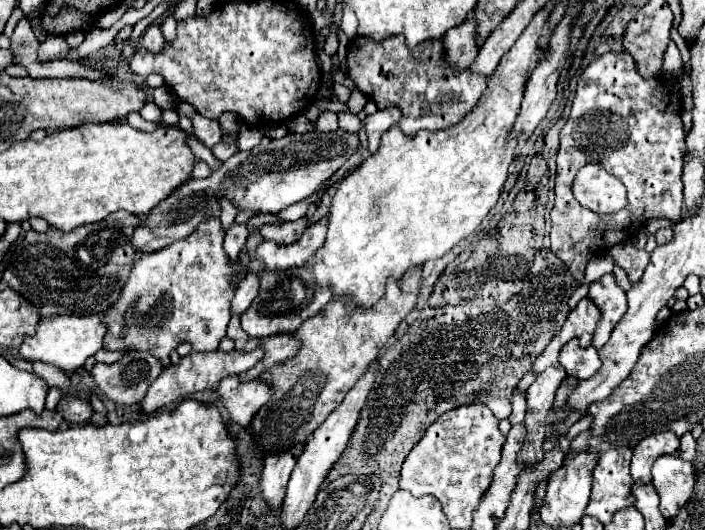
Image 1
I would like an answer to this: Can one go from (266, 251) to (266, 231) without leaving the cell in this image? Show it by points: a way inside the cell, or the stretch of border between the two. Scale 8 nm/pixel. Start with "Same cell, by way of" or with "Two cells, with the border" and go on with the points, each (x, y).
Two cells, with the border (265, 240), (282, 245), (292, 244), (301, 238), (310, 222)

